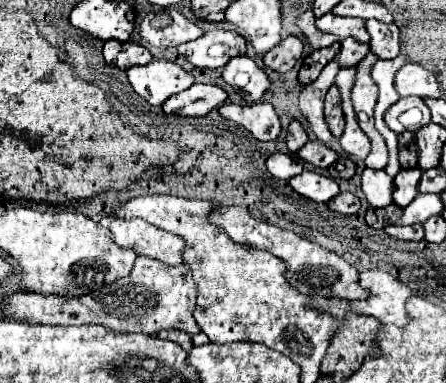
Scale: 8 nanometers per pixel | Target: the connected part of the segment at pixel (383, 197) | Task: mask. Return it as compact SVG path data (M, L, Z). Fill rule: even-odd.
M365 169L361 175L361 189L371 207L387 207L393 203L393 177L389 177L385 171Z

